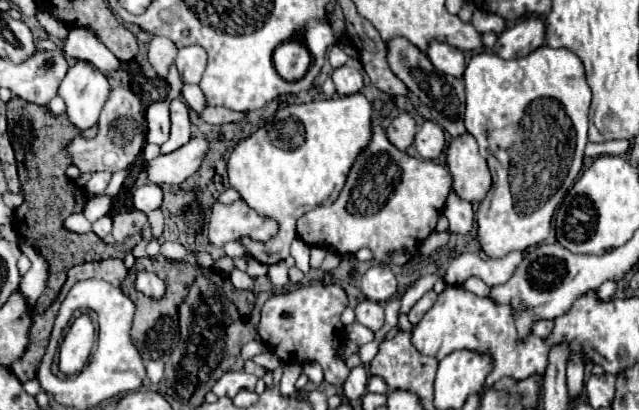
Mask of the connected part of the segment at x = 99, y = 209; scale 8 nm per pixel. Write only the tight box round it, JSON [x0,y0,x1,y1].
[85,194,113,222]

